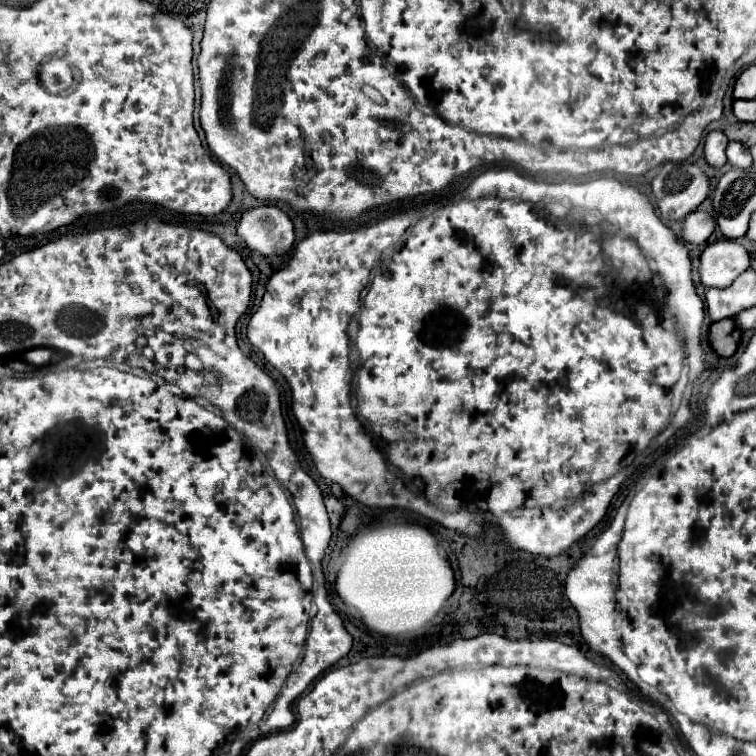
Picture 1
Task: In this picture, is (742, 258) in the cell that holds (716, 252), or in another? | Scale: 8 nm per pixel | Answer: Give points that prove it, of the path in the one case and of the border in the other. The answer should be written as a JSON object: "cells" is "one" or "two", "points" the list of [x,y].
{"cells":"one","points":[[729,249]]}

